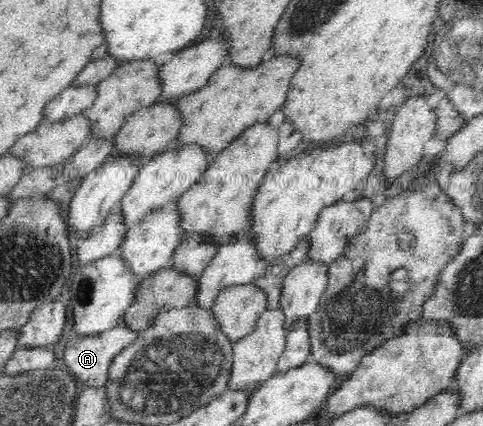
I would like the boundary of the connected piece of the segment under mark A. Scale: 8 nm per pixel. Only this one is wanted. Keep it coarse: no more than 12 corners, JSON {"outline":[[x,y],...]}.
{"outline":[[123,325],[72,336],[63,365],[82,388],[104,387],[108,365],[139,331]]}

